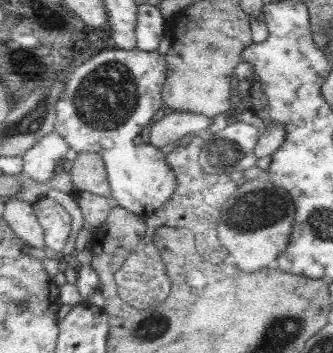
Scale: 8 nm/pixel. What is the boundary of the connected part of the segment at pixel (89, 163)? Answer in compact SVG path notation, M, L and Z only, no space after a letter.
M80 152L76 159L64 166L78 191L111 196L111 188L102 158L94 152Z

